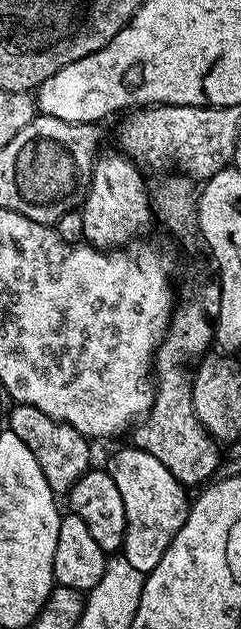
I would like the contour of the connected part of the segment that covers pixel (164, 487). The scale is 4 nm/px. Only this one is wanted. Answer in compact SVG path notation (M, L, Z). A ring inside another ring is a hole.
M137 447L129 448L111 455L108 472L120 491L120 499L124 499L126 530L121 556L126 557L136 571L147 574L164 559L164 551L168 551L172 539L176 539L176 531L184 527L192 501L189 496L186 498L187 486L181 485L156 455L148 455L148 451Z

